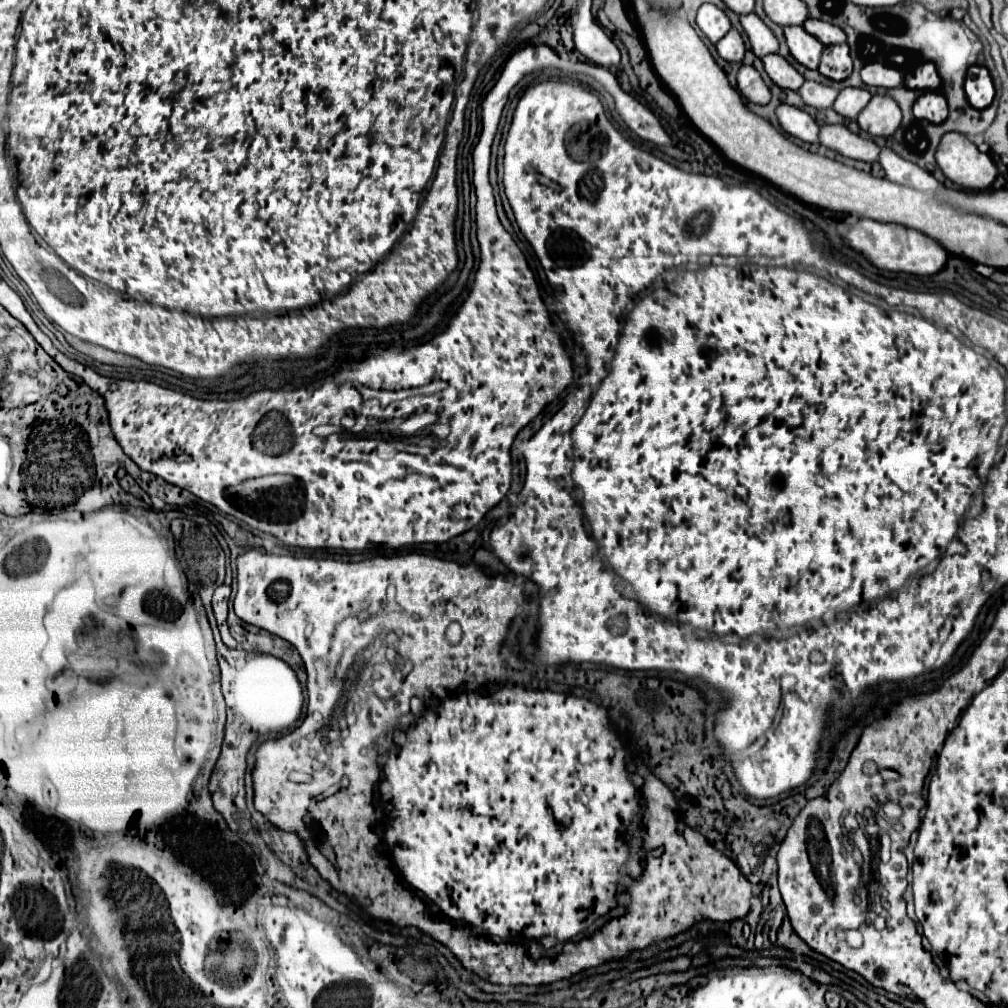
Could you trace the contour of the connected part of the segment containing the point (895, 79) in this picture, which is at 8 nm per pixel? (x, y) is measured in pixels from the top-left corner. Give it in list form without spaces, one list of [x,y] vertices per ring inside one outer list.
[[[870,63],[862,69],[862,81],[866,85],[874,85],[874,87],[884,87],[884,89],[892,89],[892,87],[900,87],[902,85],[902,75],[890,67],[884,67],[880,63]]]

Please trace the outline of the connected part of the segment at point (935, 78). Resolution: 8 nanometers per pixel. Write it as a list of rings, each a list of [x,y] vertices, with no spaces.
[[[932,63],[920,65],[914,73],[910,73],[904,81],[908,89],[914,91],[940,91],[942,89],[942,79],[936,73],[936,67]]]

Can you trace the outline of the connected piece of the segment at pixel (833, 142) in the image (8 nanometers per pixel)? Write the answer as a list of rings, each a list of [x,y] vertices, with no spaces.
[[[824,125],[820,129],[820,143],[848,159],[864,163],[874,163],[880,155],[880,147],[872,139],[864,139],[848,131],[844,125]]]

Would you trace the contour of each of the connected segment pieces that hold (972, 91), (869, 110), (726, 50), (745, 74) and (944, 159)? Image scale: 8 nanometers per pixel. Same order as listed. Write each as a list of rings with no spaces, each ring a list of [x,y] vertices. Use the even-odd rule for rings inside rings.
[[[972,65],[968,69],[964,89],[970,105],[976,105],[976,109],[986,109],[994,99],[992,77],[984,65]]]
[[[874,95],[856,121],[860,129],[872,137],[890,137],[900,127],[902,113],[892,97]]]
[[[730,29],[728,35],[720,39],[720,43],[716,43],[716,49],[718,49],[718,55],[730,63],[740,63],[746,51],[744,41],[736,29]]]
[[[748,65],[740,67],[738,89],[748,101],[752,101],[756,105],[768,105],[768,101],[770,101],[770,89],[764,85],[760,73],[754,67],[748,67]]]
[[[946,133],[936,151],[936,163],[946,179],[964,189],[988,189],[996,179],[996,165],[990,155],[980,153],[960,133]]]

